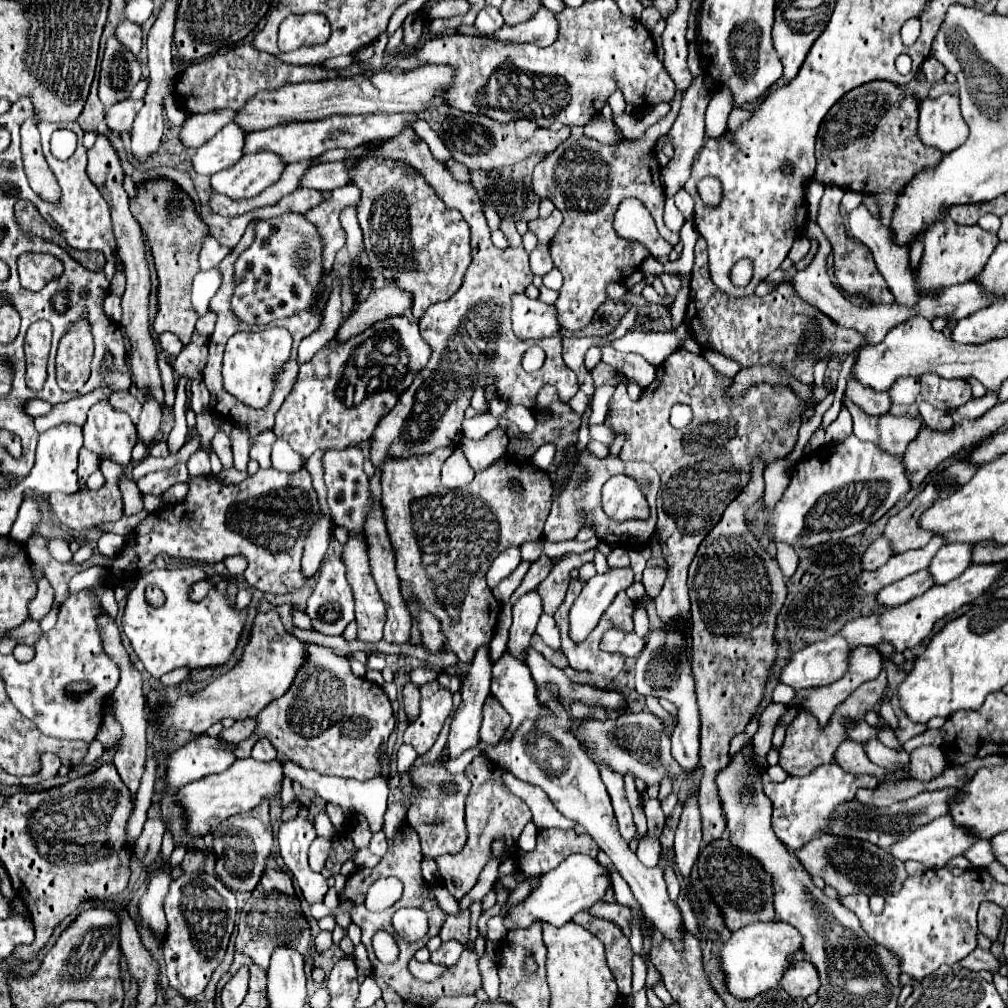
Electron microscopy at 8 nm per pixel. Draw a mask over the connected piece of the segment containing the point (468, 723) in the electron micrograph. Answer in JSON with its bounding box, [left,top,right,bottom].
[446,648,492,758]

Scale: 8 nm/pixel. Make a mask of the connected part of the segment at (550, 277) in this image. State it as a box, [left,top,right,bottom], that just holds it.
[544,268,562,290]

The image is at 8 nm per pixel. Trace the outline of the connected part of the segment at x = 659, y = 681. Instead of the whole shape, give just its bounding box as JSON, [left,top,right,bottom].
[636,626,700,772]

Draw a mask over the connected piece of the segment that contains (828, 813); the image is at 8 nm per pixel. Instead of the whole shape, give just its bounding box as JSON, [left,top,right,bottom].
[764,762,878,850]

